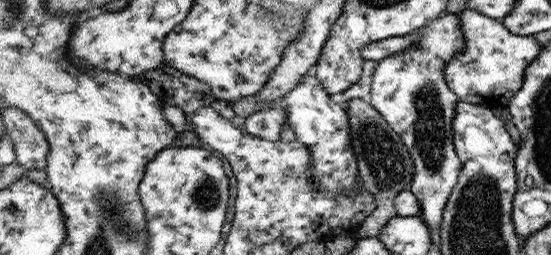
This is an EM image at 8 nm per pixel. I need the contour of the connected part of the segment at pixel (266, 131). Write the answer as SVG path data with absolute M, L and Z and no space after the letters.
M286 108L261 110L245 118L245 131L264 140L277 140L287 117Z

